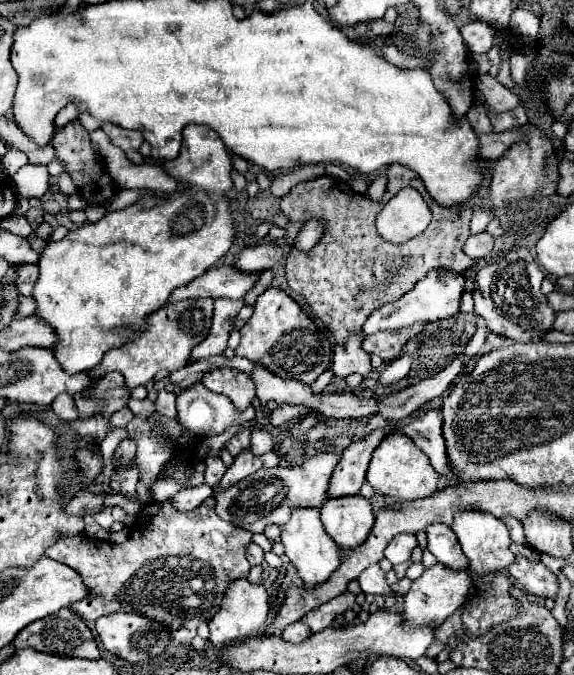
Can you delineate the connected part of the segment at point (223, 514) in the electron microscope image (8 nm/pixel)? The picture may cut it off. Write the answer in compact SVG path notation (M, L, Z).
M320 454L314 456L314 460L306 460L300 466L292 468L260 468L258 472L250 474L246 480L238 482L236 486L222 490L216 488L216 510L220 518L226 518L228 522L250 530L250 532L264 532L264 526L268 524L286 524L286 518L290 518L290 510L294 506L314 506L320 508L320 504L326 500L326 492L330 486L330 476L334 466L338 464L340 456L336 454Z

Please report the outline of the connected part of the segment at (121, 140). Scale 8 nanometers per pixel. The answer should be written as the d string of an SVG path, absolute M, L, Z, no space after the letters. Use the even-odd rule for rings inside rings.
M110 122L102 124L102 130L108 134L108 138L112 140L112 144L118 146L118 148L122 148L122 150L132 150L132 148L138 150L140 144L144 142L142 132L138 132L138 130L126 130L126 128L110 124Z

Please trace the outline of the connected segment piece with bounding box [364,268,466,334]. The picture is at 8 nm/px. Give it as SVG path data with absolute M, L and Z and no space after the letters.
M434 268L432 272L428 272L426 278L422 278L414 286L414 290L404 294L398 302L374 310L374 314L370 314L370 318L366 320L364 334L374 334L380 330L398 330L412 326L416 322L434 322L440 318L450 318L460 310L460 298L464 294L464 288L466 288L464 272L448 272L442 268Z

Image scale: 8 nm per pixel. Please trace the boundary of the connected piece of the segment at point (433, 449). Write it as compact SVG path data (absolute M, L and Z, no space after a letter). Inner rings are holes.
M428 410L426 414L414 418L410 424L400 426L398 430L406 432L414 440L414 444L426 452L438 474L454 478L442 436L442 416L438 410Z

